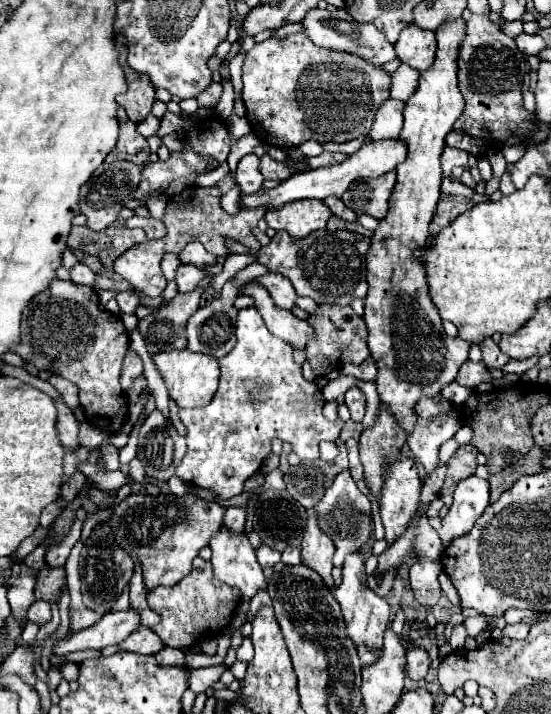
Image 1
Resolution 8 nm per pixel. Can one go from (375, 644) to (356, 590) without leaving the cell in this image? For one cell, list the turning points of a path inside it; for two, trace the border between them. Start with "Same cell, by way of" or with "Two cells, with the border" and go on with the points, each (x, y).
Same cell, by way of (362, 635), (362, 625)

